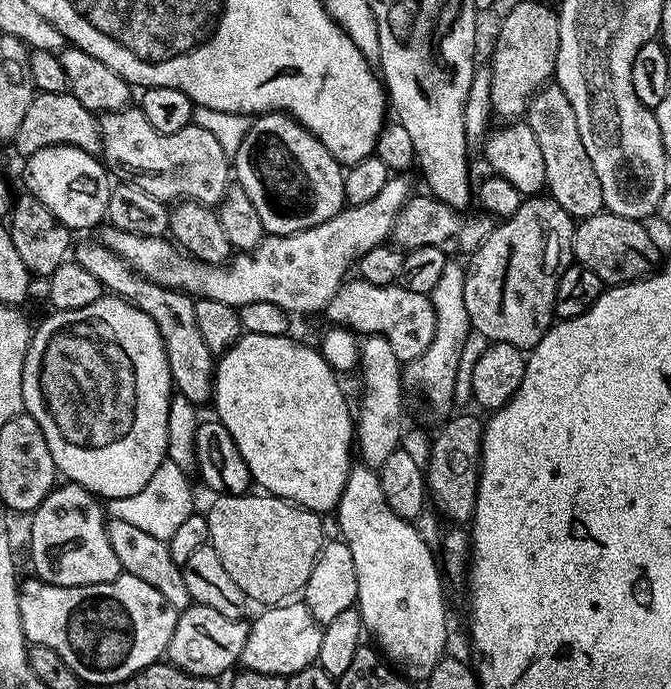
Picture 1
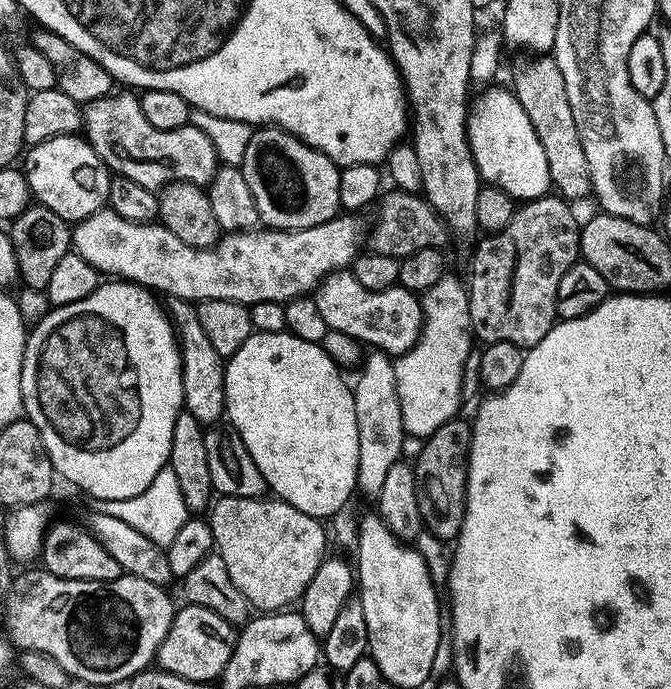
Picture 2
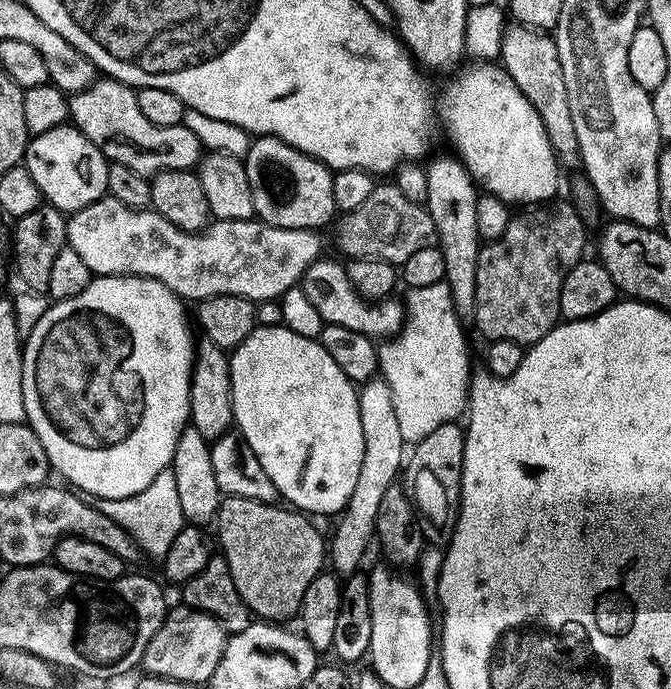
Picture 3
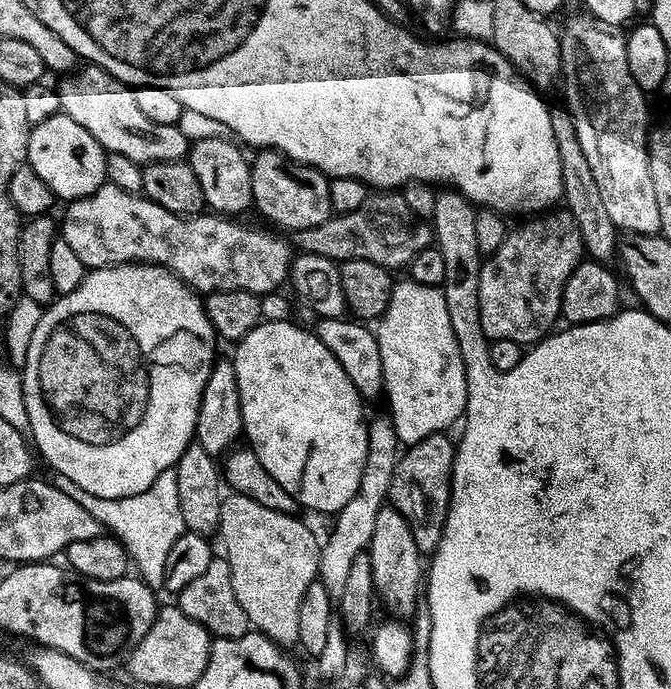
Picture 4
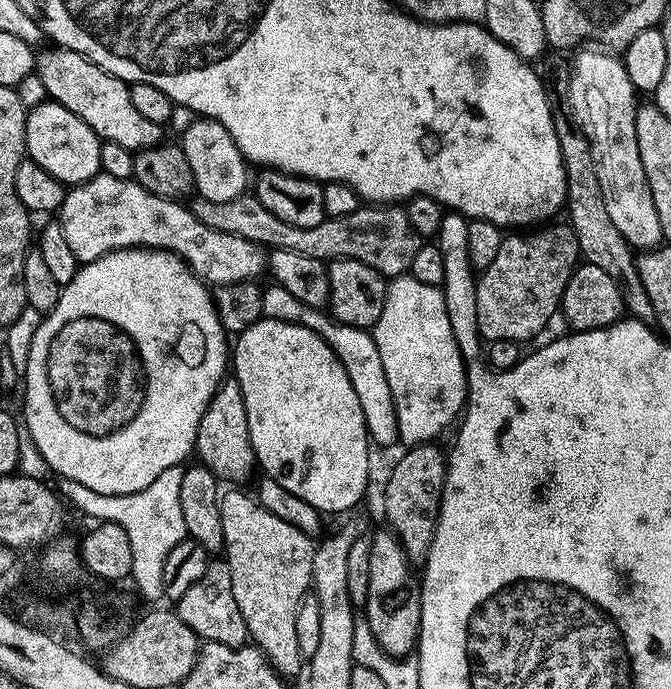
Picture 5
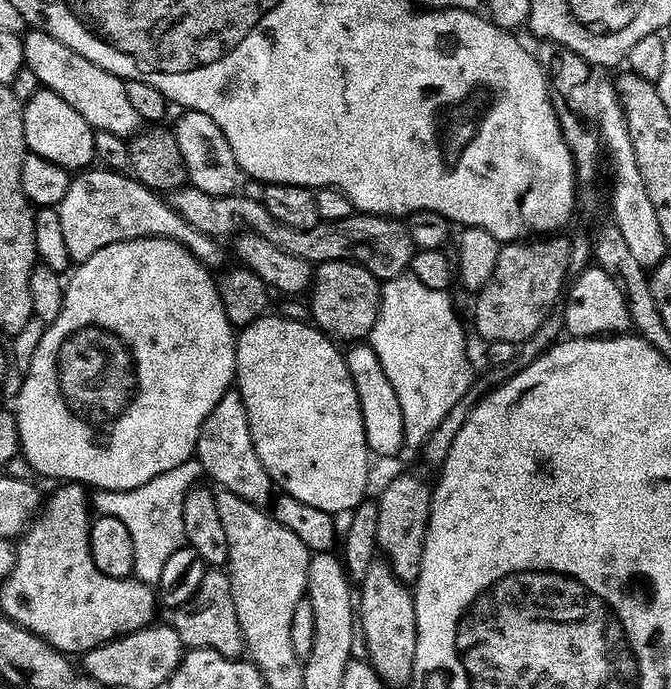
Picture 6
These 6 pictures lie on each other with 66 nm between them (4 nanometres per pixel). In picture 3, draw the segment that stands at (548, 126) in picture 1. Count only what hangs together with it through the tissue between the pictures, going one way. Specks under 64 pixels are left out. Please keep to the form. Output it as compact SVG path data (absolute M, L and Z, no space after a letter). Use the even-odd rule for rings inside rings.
M509 23L504 29L499 63L514 78L514 86L526 94L526 102L537 111L550 146L561 165L580 164L578 133L574 131L574 118L570 118L570 98L566 94L566 78L562 78L562 62L558 62L558 46L551 35L527 28L525 24Z

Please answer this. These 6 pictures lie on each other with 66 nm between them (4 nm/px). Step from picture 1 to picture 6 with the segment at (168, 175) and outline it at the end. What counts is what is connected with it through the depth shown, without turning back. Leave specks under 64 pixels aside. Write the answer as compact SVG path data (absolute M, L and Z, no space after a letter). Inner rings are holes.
M28 30L23 33L22 39L24 67L34 70L43 87L70 102L70 106L74 106L74 110L86 118L93 130L125 138L136 135L142 122L138 114L134 114L134 105L126 98L126 86L120 77L102 70L102 66L94 66L90 58L82 58L82 54L66 46L66 42L58 42L58 38L45 32Z

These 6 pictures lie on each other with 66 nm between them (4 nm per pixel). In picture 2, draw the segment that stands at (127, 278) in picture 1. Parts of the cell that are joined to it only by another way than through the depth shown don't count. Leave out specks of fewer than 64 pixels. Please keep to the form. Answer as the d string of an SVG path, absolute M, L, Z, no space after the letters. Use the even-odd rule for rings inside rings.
M169 299L166 304L168 318L176 330L176 343L180 345L180 361L182 362L182 394L184 395L183 411L194 414L198 422L212 426L216 420L225 415L224 410L224 365L225 357L218 354L210 344L206 333L202 330L198 308L191 300Z

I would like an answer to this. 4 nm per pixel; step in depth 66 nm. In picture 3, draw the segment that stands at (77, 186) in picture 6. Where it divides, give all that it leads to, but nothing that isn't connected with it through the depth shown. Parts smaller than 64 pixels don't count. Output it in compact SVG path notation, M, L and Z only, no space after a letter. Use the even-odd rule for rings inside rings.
M105 195L98 202L90 202L90 206L82 206L82 210L71 213L67 217L68 222L68 239L67 247L72 248L81 256L82 262L86 262L86 266L90 266L90 270L96 276L145 276L146 278L155 278L158 282L162 282L170 290L174 290L174 294L179 296L185 302L201 302L203 300L212 299L220 295L236 295L253 302L261 302L266 300L279 301L283 292L288 292L291 288L295 289L304 272L315 261L321 259L320 252L320 235L319 231L311 228L279 228L273 224L268 224L265 220L253 218L251 220L217 220L213 219L206 225L202 232L187 232L178 226L174 226L174 222L166 222L166 218L162 218L162 214L152 211L151 207L147 208L131 208L126 206L126 202L118 202L118 198Z

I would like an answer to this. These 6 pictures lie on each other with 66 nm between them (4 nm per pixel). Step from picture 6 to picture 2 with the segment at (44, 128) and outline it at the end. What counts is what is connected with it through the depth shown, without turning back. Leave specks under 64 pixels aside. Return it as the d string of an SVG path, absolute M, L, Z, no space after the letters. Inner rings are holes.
M83 135L55 136L46 142L31 145L23 153L22 171L35 203L46 205L63 220L85 220L108 203L108 187L112 176Z

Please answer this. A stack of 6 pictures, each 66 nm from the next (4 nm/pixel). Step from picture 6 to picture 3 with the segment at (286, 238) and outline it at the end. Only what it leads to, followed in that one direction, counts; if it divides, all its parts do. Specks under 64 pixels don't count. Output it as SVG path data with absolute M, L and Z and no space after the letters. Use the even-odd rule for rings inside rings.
M394 182L377 183L370 198L366 198L358 210L343 213L335 221L335 228L336 248L341 252L339 255L348 260L374 258L399 266L417 250L426 250L436 244L434 218L430 218L427 207L410 202Z

